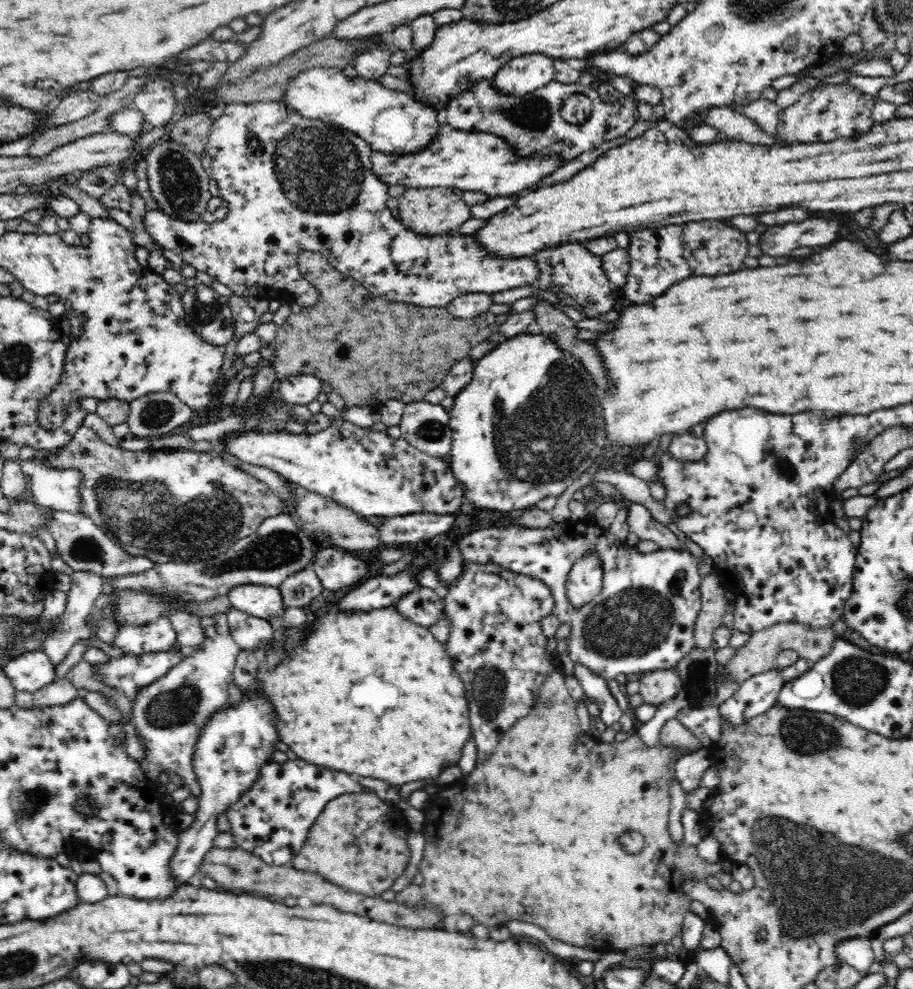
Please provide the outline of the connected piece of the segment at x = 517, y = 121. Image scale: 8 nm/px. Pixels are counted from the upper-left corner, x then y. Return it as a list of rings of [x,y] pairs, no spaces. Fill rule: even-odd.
[[[484,78],[470,84],[468,90],[452,96],[441,107],[442,119],[456,130],[468,132],[487,132],[500,136],[520,156],[532,154],[559,154],[561,160],[572,160],[582,152],[594,150],[604,142],[624,136],[638,122],[637,102],[630,97],[622,97],[618,102],[604,102],[592,87],[580,82],[562,85],[556,80],[546,86],[536,88],[528,94],[516,96],[504,94],[493,87],[492,78]],[[572,94],[585,94],[592,101],[592,114],[582,124],[568,124],[558,109],[559,99]]]

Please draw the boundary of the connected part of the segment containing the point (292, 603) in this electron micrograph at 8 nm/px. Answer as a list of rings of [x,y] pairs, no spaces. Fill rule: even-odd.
[[[312,567],[291,574],[279,586],[286,607],[305,607],[322,594],[324,587]]]

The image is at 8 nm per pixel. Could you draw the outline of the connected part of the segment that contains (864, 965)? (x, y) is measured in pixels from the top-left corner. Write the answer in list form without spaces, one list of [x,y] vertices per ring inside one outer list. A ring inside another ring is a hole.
[[[852,937],[837,944],[836,952],[841,962],[849,964],[859,971],[870,971],[875,968],[876,956],[870,945],[870,938]]]

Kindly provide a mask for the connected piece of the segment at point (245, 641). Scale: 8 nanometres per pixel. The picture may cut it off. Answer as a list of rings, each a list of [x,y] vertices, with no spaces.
[[[231,608],[226,615],[230,636],[240,650],[266,649],[271,646],[273,630],[270,621],[235,608]]]

